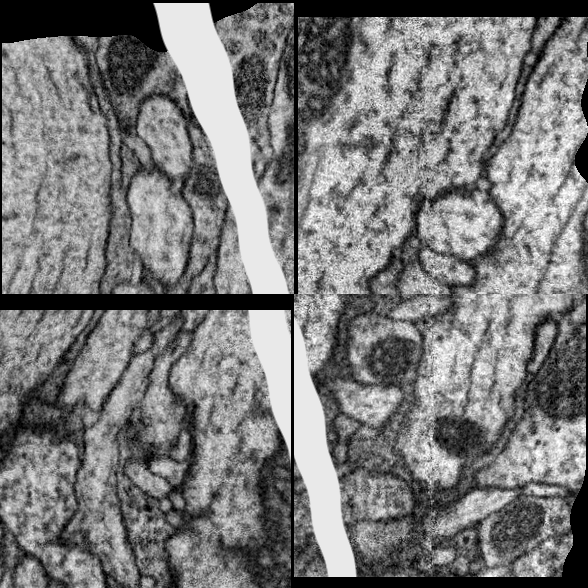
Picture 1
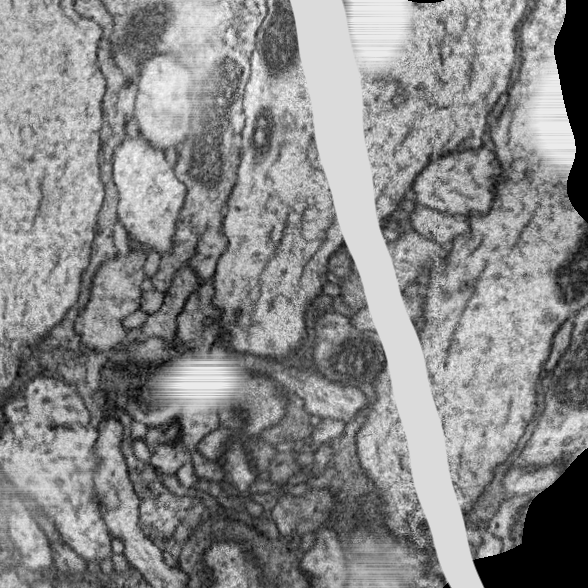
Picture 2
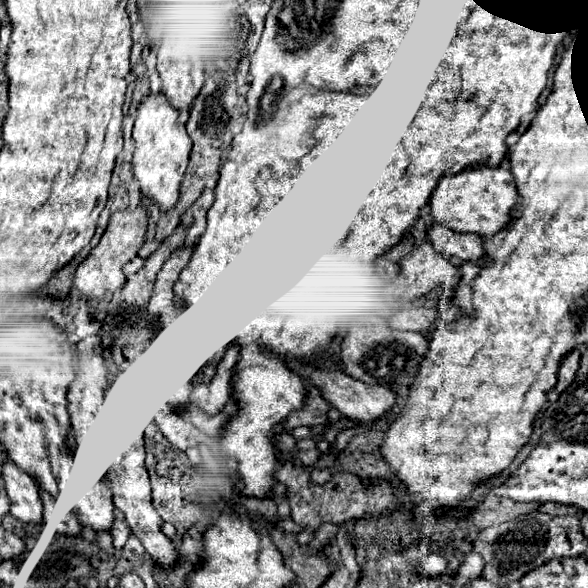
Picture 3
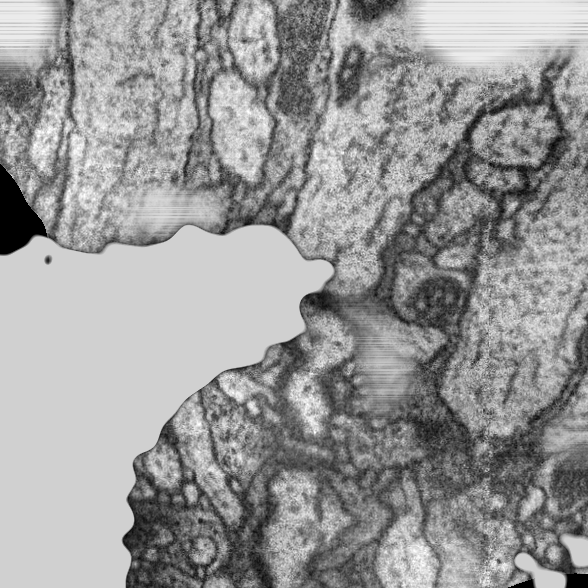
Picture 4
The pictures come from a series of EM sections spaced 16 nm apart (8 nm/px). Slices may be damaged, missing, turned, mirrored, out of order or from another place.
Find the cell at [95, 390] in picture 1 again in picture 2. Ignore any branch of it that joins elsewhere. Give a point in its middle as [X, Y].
[116, 292]

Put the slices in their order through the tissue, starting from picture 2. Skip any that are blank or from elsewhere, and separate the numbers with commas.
2, 4, 3, 1

